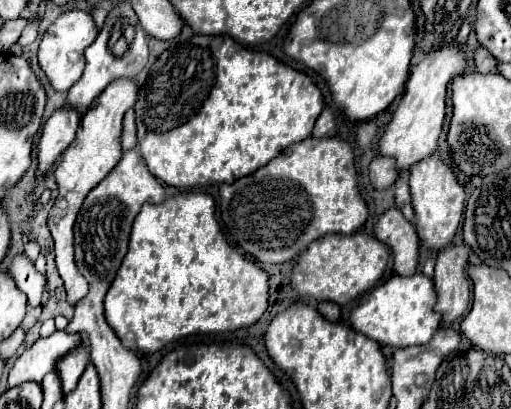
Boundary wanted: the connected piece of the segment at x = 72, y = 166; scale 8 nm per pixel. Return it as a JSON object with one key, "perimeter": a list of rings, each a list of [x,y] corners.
{"perimeter":[[[117,79],[117,83],[109,83],[109,87],[93,101],[93,107],[85,111],[79,123],[77,137],[73,143],[61,153],[61,159],[55,163],[53,177],[57,181],[59,195],[55,199],[55,205],[49,211],[47,227],[55,241],[55,263],[59,269],[59,275],[67,289],[67,301],[75,305],[85,293],[87,293],[87,281],[81,277],[81,273],[75,267],[73,261],[73,223],[79,213],[79,207],[85,199],[85,195],[105,177],[109,171],[119,163],[123,151],[121,151],[121,123],[123,115],[129,107],[133,107],[137,99],[137,81],[135,79]]]}

